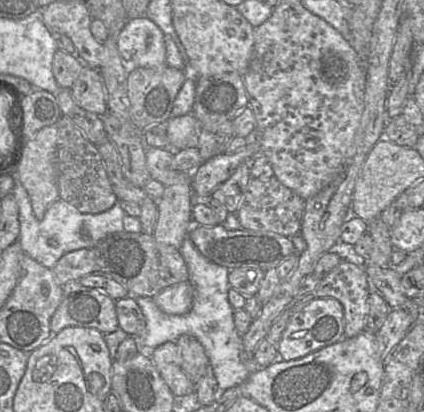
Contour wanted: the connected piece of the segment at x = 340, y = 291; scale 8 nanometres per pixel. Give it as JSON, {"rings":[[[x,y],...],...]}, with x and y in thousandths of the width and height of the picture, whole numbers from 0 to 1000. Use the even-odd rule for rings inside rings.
{"rings":[[[807,631],[743,701],[743,721],[795,726],[811,750],[811,818],[842,816],[861,801],[870,718],[880,697],[856,646]]]}

